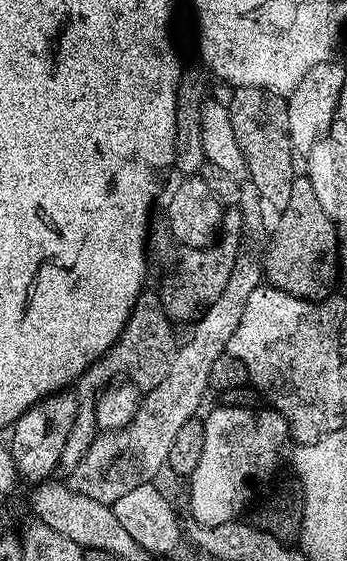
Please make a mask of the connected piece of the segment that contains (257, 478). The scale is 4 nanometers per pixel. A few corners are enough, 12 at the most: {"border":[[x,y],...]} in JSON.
{"border":[[219,404],[188,478],[193,524],[241,518],[290,428],[269,407]]}

